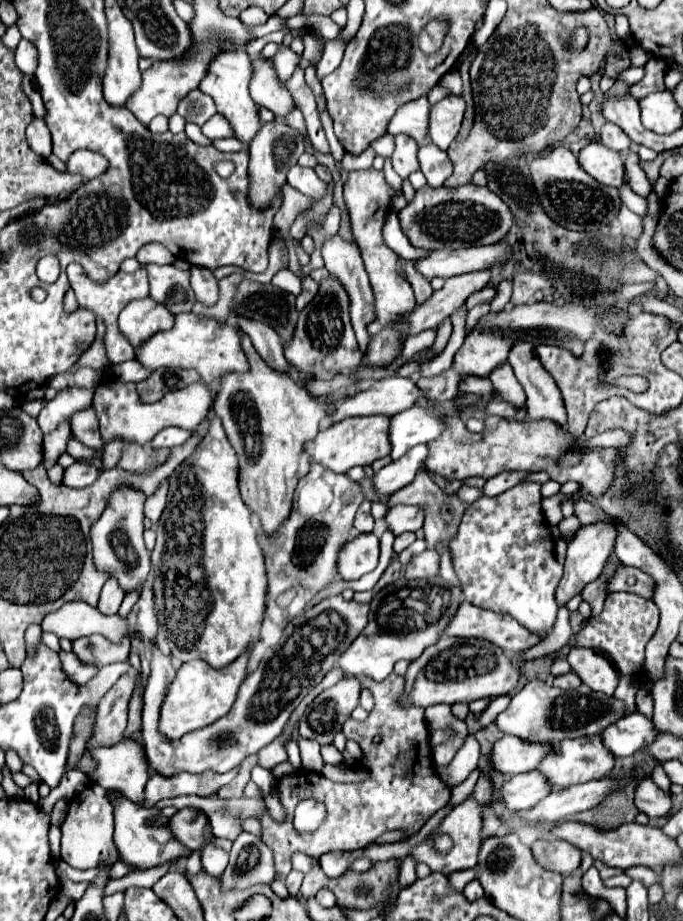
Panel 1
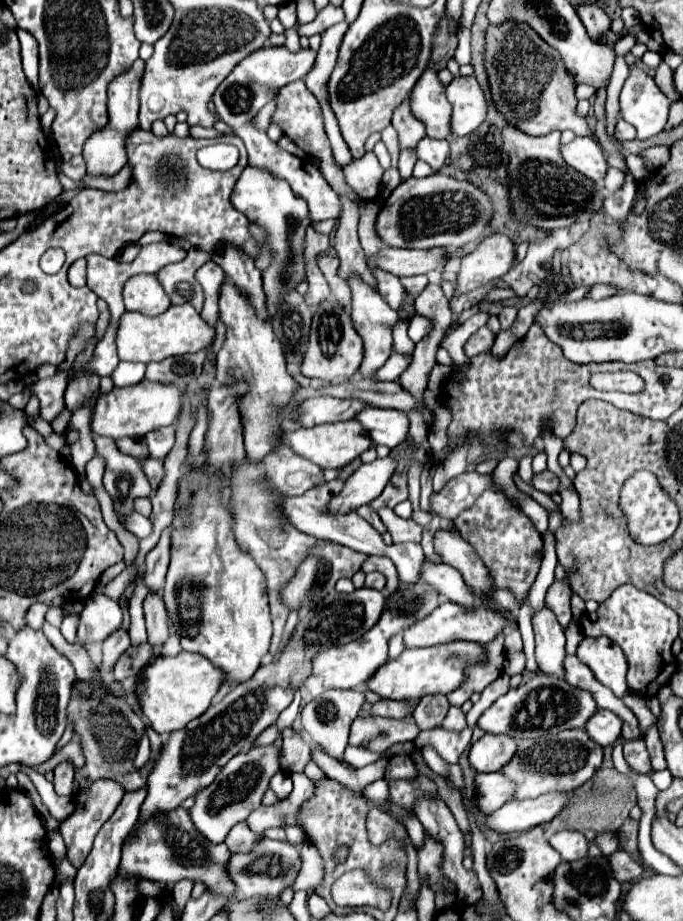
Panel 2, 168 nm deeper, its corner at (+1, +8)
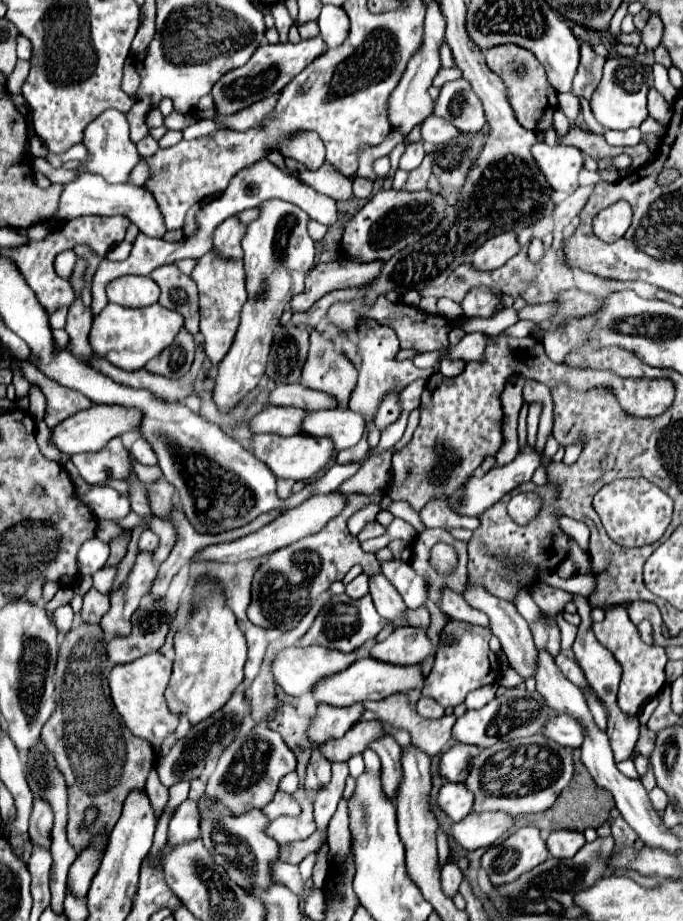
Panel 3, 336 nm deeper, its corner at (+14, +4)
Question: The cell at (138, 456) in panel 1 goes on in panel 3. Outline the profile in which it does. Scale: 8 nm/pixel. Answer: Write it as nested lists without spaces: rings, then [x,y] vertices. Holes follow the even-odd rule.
[[[163,477],[158,480],[158,483],[150,485],[148,499],[150,499],[152,511],[154,511],[156,517],[160,517],[160,519],[169,519],[170,513],[174,507],[174,491],[174,486],[168,483]]]

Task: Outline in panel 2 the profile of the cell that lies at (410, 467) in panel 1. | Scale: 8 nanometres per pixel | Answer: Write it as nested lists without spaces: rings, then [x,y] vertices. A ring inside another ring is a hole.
[[[387,455],[383,459],[375,459],[373,463],[361,465],[345,483],[343,491],[333,497],[329,503],[329,509],[333,513],[347,513],[361,505],[371,503],[375,497],[381,495],[385,489],[385,483],[393,477],[397,469],[397,461]]]

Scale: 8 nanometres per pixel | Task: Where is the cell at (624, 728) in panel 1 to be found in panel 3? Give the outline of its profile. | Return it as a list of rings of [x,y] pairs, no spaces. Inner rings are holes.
[[[556,715],[556,717],[552,717],[544,725],[542,735],[546,739],[552,739],[552,741],[560,743],[562,747],[572,747],[572,749],[580,747],[580,743],[584,741],[584,729],[570,715]]]

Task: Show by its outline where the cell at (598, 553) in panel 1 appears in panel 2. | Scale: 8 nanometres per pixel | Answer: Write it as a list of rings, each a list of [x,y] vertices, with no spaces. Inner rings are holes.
[[[565,573],[565,579],[553,581],[553,585],[549,587],[547,597],[545,597],[545,605],[557,615],[557,621],[561,623],[561,627],[567,627],[571,621],[571,607],[569,607],[571,595],[573,595],[571,575]]]

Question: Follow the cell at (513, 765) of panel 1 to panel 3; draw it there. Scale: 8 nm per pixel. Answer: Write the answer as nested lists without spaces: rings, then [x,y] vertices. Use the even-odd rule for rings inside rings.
[[[454,745],[448,751],[442,753],[440,765],[438,765],[438,773],[446,779],[446,781],[454,781],[454,783],[464,783],[464,779],[468,777],[468,761],[478,755],[480,749],[472,747],[472,745]]]

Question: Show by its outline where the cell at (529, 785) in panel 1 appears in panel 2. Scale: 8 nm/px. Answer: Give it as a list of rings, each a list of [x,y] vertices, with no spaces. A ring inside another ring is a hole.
[[[501,771],[499,773],[477,773],[475,785],[479,793],[477,805],[487,815],[497,811],[497,807],[501,807],[503,803],[515,799],[513,781],[505,777]]]

